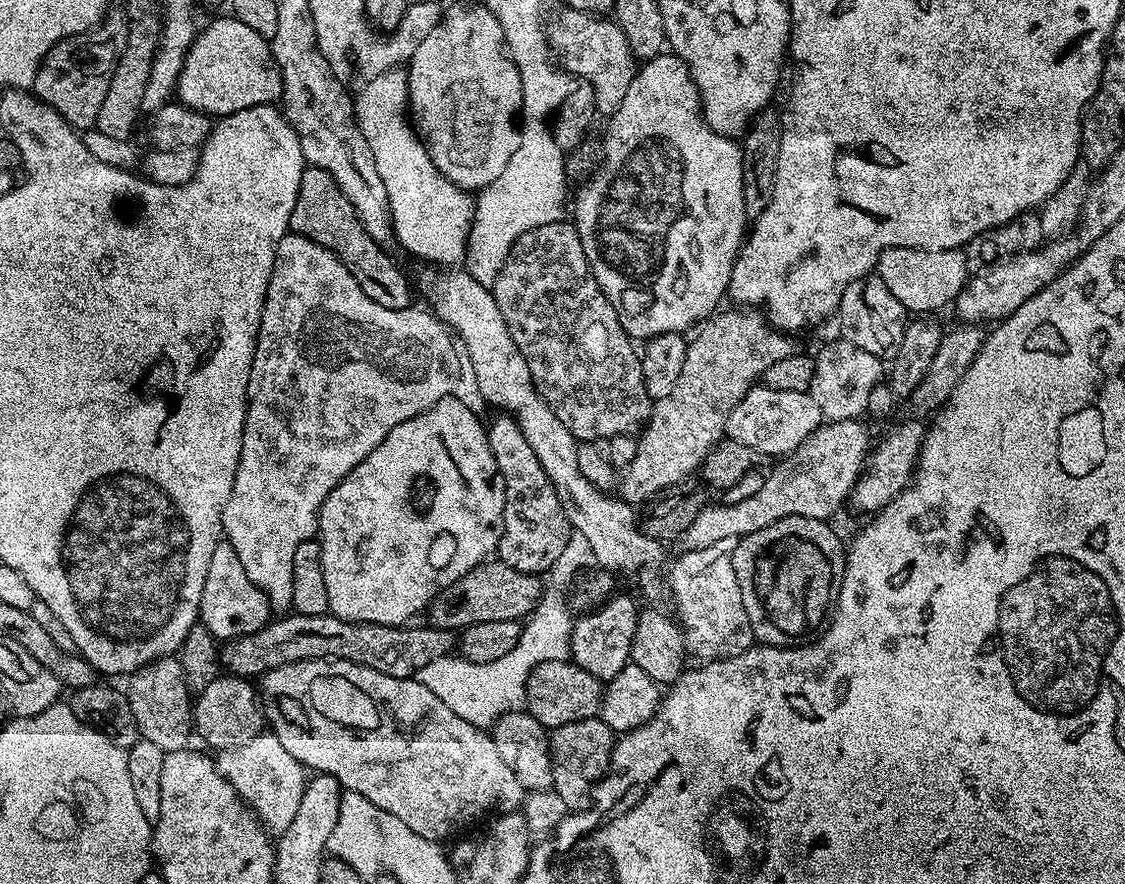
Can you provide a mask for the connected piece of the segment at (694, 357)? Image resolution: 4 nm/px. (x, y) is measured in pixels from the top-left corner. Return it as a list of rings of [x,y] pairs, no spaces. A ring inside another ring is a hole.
[[[732,306],[729,312],[724,311],[717,311],[699,325],[700,333],[688,340],[686,362],[682,362],[682,374],[678,374],[678,382],[674,382],[674,390],[670,390],[666,398],[653,403],[652,416],[636,441],[634,462],[630,462],[622,469],[622,475],[618,480],[619,499],[630,505],[640,506],[643,500],[651,501],[670,486],[689,479],[695,473],[692,471],[695,468],[697,471],[703,465],[704,459],[712,453],[712,449],[725,435],[730,410],[734,410],[734,406],[742,402],[742,398],[763,377],[764,372],[770,366],[774,366],[774,362],[797,351],[798,344],[792,341],[795,339],[773,328],[763,311],[752,306]]]

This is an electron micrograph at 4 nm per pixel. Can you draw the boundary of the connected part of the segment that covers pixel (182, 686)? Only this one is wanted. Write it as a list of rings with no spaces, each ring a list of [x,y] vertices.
[[[170,655],[151,660],[149,664],[144,664],[139,670],[131,673],[127,680],[126,695],[130,702],[130,710],[134,710],[134,722],[138,722],[141,737],[154,742],[154,746],[161,748],[165,754],[189,747],[191,740],[188,739],[194,736],[194,696],[188,690],[186,674],[179,659],[175,655]]]

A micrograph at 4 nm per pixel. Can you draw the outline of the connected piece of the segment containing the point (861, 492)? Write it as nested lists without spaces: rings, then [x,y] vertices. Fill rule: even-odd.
[[[911,418],[896,424],[884,436],[880,445],[871,449],[866,467],[852,487],[850,504],[860,512],[875,514],[885,508],[898,493],[903,492],[912,483],[912,473],[916,471],[916,461],[920,458],[920,447],[924,445],[926,424],[923,419]]]

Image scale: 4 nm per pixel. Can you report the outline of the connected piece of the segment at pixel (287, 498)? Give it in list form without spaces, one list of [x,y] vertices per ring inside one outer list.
[[[289,231],[288,235],[282,238],[282,242],[278,242],[278,250],[274,258],[274,270],[270,274],[270,286],[264,295],[264,309],[262,310],[262,322],[260,323],[258,338],[256,339],[254,362],[250,366],[248,409],[246,410],[246,422],[244,423],[244,433],[242,434],[242,454],[238,462],[238,470],[234,474],[234,490],[230,490],[230,498],[226,502],[224,513],[222,514],[222,522],[224,523],[223,535],[230,542],[230,546],[234,546],[235,552],[238,553],[238,562],[242,562],[242,567],[246,569],[246,575],[250,577],[250,582],[254,582],[254,586],[258,586],[266,593],[273,609],[287,609],[292,603],[292,595],[294,594],[294,582],[292,581],[294,578],[294,554],[298,551],[298,546],[302,546],[302,542],[313,539],[317,535],[320,527],[320,507],[324,505],[326,498],[334,490],[334,486],[338,486],[338,482],[342,482],[342,478],[346,478],[346,474],[350,474],[350,470],[354,470],[354,466],[358,466],[368,457],[382,442],[382,438],[386,438],[386,434],[390,434],[390,430],[394,430],[394,426],[402,426],[402,422],[406,422],[410,418],[430,410],[439,400],[451,396],[457,391],[456,383],[460,380],[460,360],[462,364],[462,356],[459,351],[456,353],[456,348],[458,350],[458,344],[454,339],[453,333],[431,311],[423,312],[419,306],[403,308],[402,310],[386,310],[386,306],[378,306],[378,302],[374,302],[374,298],[370,298],[362,291],[362,286],[358,286],[358,281],[354,278],[354,274],[350,274],[350,270],[346,270],[344,263],[333,252],[326,250],[326,246],[318,246],[318,242],[314,242],[305,236],[300,236],[294,231]]]

